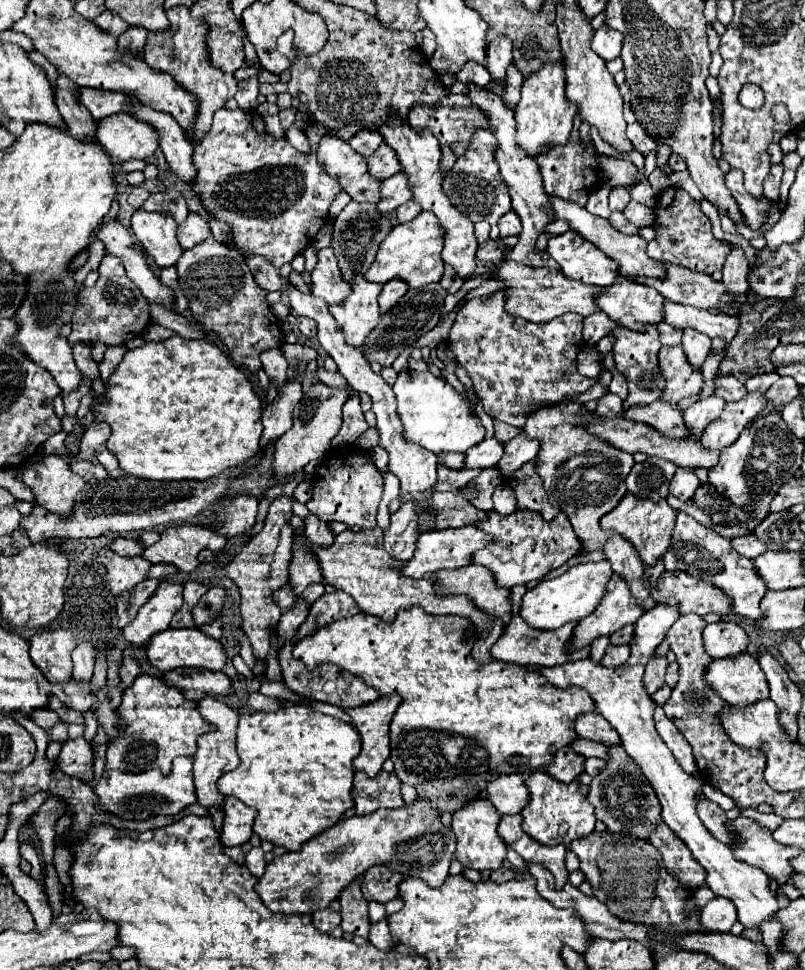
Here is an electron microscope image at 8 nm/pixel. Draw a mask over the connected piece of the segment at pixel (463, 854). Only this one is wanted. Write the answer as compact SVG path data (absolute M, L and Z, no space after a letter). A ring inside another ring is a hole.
M472 799L462 809L452 813L452 831L456 835L456 859L470 869L498 869L506 859L506 845L498 837L496 827L500 821L500 813L488 799Z

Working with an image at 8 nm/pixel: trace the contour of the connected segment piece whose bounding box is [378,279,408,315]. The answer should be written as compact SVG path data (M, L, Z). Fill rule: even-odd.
M392 279L392 283L386 283L380 297L378 297L378 303L380 303L380 313L388 313L392 307L396 307L396 303L406 295L408 291L408 285L406 283L400 283L400 279Z

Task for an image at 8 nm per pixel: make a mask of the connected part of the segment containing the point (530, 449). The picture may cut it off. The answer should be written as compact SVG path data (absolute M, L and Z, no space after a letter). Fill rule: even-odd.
M520 433L518 437L514 437L512 441L508 441L504 445L504 455L496 467L502 475L512 475L522 465L532 461L536 457L538 449L540 449L540 443L536 443L534 439L528 439L524 433Z

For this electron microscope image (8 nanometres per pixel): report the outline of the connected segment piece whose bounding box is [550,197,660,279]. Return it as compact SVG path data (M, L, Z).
M550 197L550 209L554 213L554 219L564 219L570 223L570 229L576 231L578 235L582 235L586 241L594 243L600 251L604 251L610 259L614 259L620 265L620 273L624 273L622 277L632 279L636 275L648 275L648 277L656 277L660 275L660 261L654 261L646 255L646 241L640 239L638 235L622 235L618 233L608 219L596 217L592 213L588 213L584 207L580 207L578 203L572 203L568 199L560 199L560 197Z

